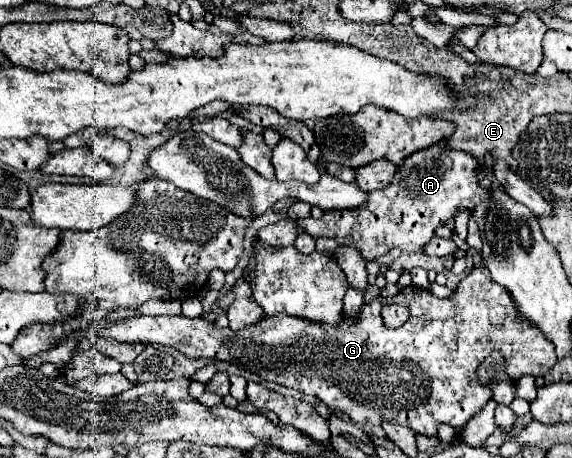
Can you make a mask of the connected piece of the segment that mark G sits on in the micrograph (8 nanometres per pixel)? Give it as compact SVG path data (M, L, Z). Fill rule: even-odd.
M478 264L474 266L474 270L460 282L460 286L456 288L456 292L452 292L452 296L440 300L436 298L430 290L426 288L420 288L420 286L406 286L402 288L394 298L388 298L388 300L382 300L382 298L374 298L370 304L362 306L362 312L360 312L360 318L358 322L350 322L348 318L342 318L342 324L340 328L324 328L322 324L304 324L304 320L292 320L292 316L264 316L260 322L248 326L248 328L242 328L238 332L230 330L230 328L218 328L216 324L212 322L206 322L204 318L186 318L186 316L132 316L132 318L124 318L124 320L116 320L116 322L108 322L108 320L100 320L96 324L90 324L90 326L82 326L78 332L74 332L70 338L78 338L78 340L84 340L88 338L90 332L98 332L100 338L106 338L106 340L116 340L116 342L144 342L144 344L164 344L164 346L172 346L176 348L178 352L182 352L184 356L188 358L214 358L214 360L226 360L226 362L232 362L248 372L254 372L258 374L260 378L264 380L270 380L270 382L278 382L278 384L284 384L288 388L296 388L304 394L310 394L318 400L322 400L332 412L344 412L352 422L364 422L364 424L382 424L384 420L388 422L398 422L398 424L404 424L408 428L412 428L414 432L418 434L426 434L426 436L436 436L436 428L438 424L446 422L450 424L456 434L460 432L460 428L474 416L482 410L482 406L488 402L490 394L480 394L480 382L476 380L476 368L482 364L482 360L492 352L492 350L500 350L502 356L506 358L506 364L508 364L508 374L512 380L518 380L520 376L524 374L530 374L530 376L544 376L554 364L556 364L556 350L554 350L554 344L550 340L546 340L544 332L536 326L536 324L530 324L528 320L522 320L518 316L518 310L516 310L516 304L512 300L512 296L508 294L508 290L500 284L496 284L488 272L488 268L484 264ZM388 302L396 302L396 304L402 304L402 306L408 306L410 308L410 318L408 322L402 326L402 328L386 328L384 322L382 322L382 316L380 316L380 308Z

